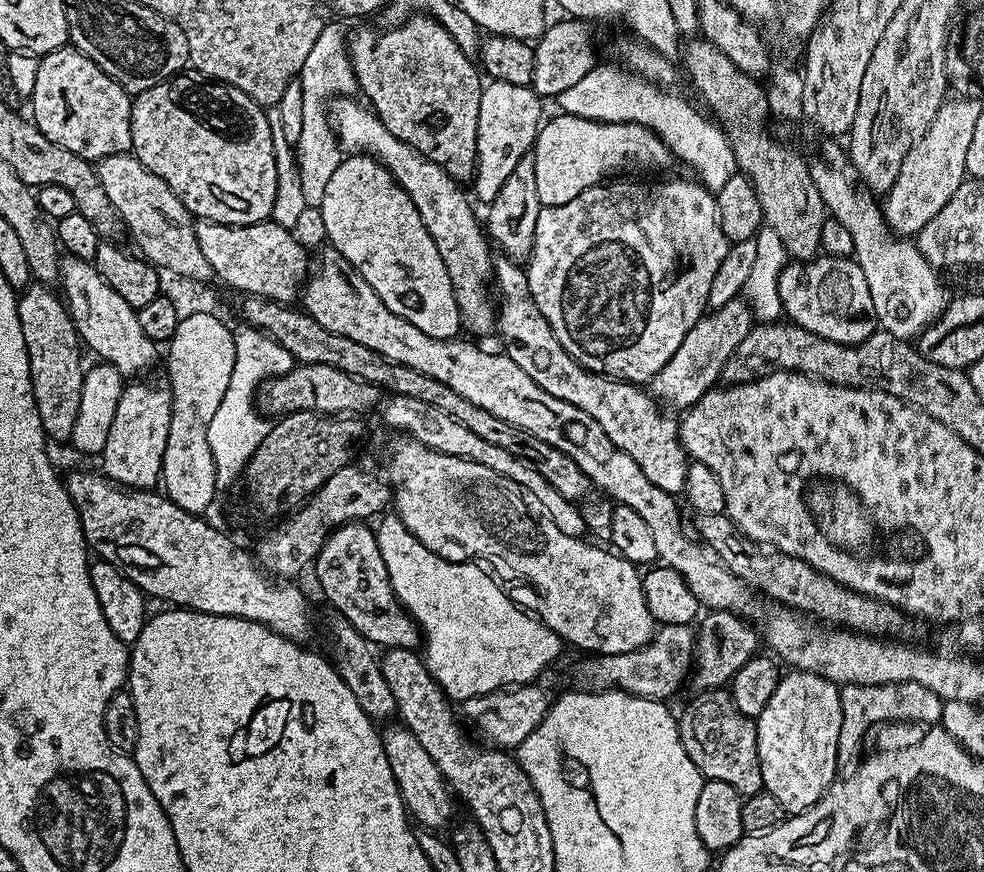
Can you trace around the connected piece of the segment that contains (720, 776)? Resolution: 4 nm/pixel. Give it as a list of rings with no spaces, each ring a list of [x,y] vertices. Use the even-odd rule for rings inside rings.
[[[724,688],[699,691],[696,697],[678,712],[682,746],[690,754],[690,762],[698,766],[705,780],[717,780],[734,786],[741,797],[762,791],[762,766],[758,758],[758,734],[753,717],[742,714],[734,706],[731,691]]]

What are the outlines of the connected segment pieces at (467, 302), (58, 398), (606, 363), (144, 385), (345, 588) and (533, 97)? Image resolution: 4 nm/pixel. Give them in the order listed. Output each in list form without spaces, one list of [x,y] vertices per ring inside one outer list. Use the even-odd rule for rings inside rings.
[[[337,98],[330,104],[332,128],[336,131],[336,139],[340,141],[341,149],[348,154],[375,156],[402,186],[402,190],[410,194],[410,202],[418,206],[418,214],[422,214],[422,222],[426,230],[430,230],[430,238],[434,238],[434,246],[438,246],[442,262],[446,262],[446,274],[450,274],[450,282],[454,286],[454,298],[458,302],[461,325],[467,331],[469,328],[480,336],[488,336],[491,332],[493,335],[497,331],[498,311],[490,295],[494,255],[492,256],[493,249],[490,247],[485,225],[472,209],[473,201],[470,196],[468,201],[467,194],[460,189],[463,187],[454,178],[450,178],[450,174],[446,174],[442,166],[430,162],[430,158],[418,154],[418,150],[414,150],[406,142],[394,138],[394,134],[390,134],[386,126],[382,126],[371,107],[357,100]]]
[[[33,282],[19,293],[16,309],[18,322],[22,326],[22,338],[26,338],[32,393],[38,406],[38,418],[42,418],[45,437],[49,441],[68,442],[72,439],[74,422],[82,406],[86,364],[80,361],[82,341],[76,332],[68,306],[52,291],[49,285]]]
[[[612,178],[603,184],[590,186],[590,190],[582,190],[578,198],[570,198],[570,202],[562,202],[562,206],[541,207],[538,230],[534,230],[534,246],[526,261],[530,294],[538,310],[542,310],[542,318],[550,322],[550,330],[554,330],[558,342],[562,342],[566,354],[573,356],[584,368],[599,372],[601,376],[627,380],[637,386],[647,385],[652,376],[658,374],[666,362],[670,362],[678,346],[682,346],[686,334],[705,315],[710,282],[714,282],[714,274],[718,274],[718,266],[722,266],[722,258],[726,258],[730,241],[720,229],[715,195],[703,184],[692,180],[660,180],[657,184],[647,184],[644,178]]]
[[[136,378],[125,383],[120,390],[114,422],[106,434],[103,475],[114,484],[129,490],[152,490],[161,483],[163,454],[170,429],[171,394],[163,383],[151,384],[148,378]]]
[[[364,522],[343,524],[341,528],[334,529],[326,538],[322,550],[316,555],[314,573],[324,596],[329,600],[331,607],[340,612],[358,634],[367,638],[368,643],[379,646],[381,649],[411,648],[419,649],[422,644],[422,633],[415,620],[408,615],[408,611],[400,606],[394,590],[390,586],[390,574],[386,570],[386,562],[382,562],[382,550],[378,550],[376,532],[368,529],[369,525]]]
[[[489,79],[482,87],[482,102],[478,110],[478,154],[476,155],[476,184],[475,199],[481,200],[484,206],[498,198],[498,190],[502,190],[506,178],[514,171],[514,166],[522,162],[524,156],[529,155],[535,149],[536,135],[540,133],[542,117],[540,117],[540,104],[542,98],[529,85],[514,86],[514,82],[502,82],[501,80]]]

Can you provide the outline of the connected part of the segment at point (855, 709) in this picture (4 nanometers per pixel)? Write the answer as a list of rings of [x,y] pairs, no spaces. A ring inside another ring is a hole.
[[[902,682],[901,684],[883,684],[882,686],[862,686],[861,684],[845,684],[840,688],[842,702],[842,730],[838,730],[837,765],[844,766],[856,756],[864,735],[875,724],[884,724],[887,720],[913,720],[923,726],[939,725],[944,701],[938,698],[926,686],[918,686],[918,682]]]

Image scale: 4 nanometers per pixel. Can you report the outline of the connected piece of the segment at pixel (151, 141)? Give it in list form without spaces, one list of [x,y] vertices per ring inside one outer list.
[[[199,74],[188,75],[171,76],[169,80],[158,82],[158,86],[150,86],[150,90],[135,93],[130,114],[131,155],[135,156],[138,162],[142,162],[142,166],[146,166],[146,170],[150,170],[150,174],[158,174],[158,178],[162,178],[162,182],[166,182],[166,186],[170,186],[172,193],[182,202],[182,206],[186,206],[186,210],[191,212],[193,217],[219,224],[233,224],[234,226],[260,224],[271,217],[274,198],[278,194],[278,166],[276,165],[276,151],[268,121],[268,112],[234,86],[224,84],[220,80],[210,80]]]

